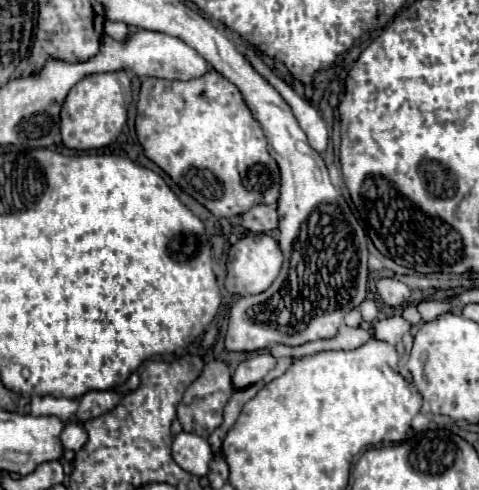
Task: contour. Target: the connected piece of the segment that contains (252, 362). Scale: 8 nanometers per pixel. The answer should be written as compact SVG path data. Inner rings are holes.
M268 352L254 354L248 360L238 364L238 368L236 368L234 376L232 376L232 384L238 390L248 388L248 386L260 382L274 366L276 366L276 358L272 354L268 354Z

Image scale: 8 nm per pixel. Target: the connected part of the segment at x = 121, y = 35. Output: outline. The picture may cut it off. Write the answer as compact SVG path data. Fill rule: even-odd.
M108 22L106 26L104 26L104 32L108 34L108 36L112 36L112 38L116 38L116 40L124 40L126 36L128 36L128 26L126 24L122 24L122 22Z

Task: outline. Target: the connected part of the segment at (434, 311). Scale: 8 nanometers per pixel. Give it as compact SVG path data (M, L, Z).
M426 300L426 302L418 302L416 308L418 308L422 320L428 322L428 320L432 320L432 318L444 314L444 312L450 312L452 302L454 300Z

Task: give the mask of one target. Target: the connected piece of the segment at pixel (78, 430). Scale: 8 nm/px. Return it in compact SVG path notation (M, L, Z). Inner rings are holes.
M70 420L66 426L64 426L64 430L62 430L62 434L58 436L60 438L60 444L66 448L66 450L80 450L82 446L84 446L84 442L88 440L88 434L84 432L84 428L82 428L82 424L80 422L76 422L76 420Z

